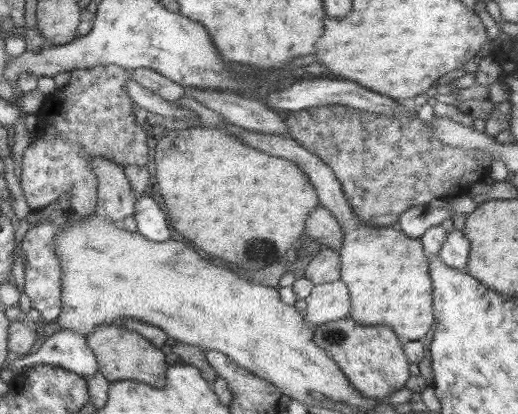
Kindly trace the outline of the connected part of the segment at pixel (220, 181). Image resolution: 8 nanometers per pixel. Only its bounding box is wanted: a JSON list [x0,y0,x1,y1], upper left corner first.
[154,125,319,274]

